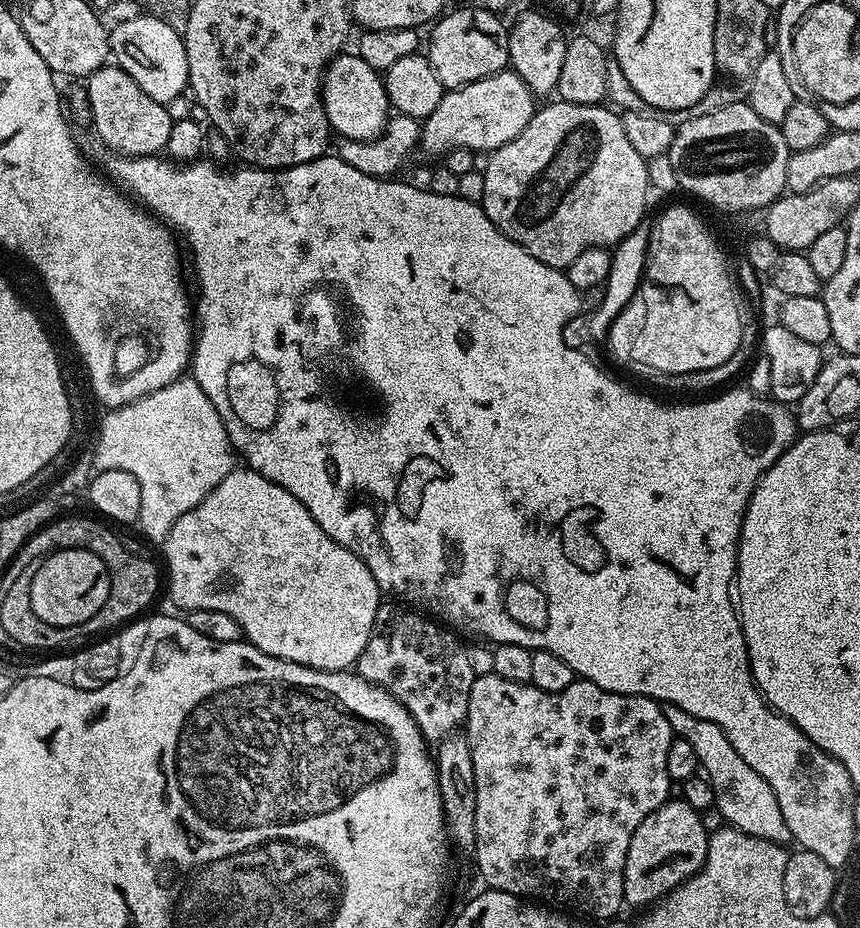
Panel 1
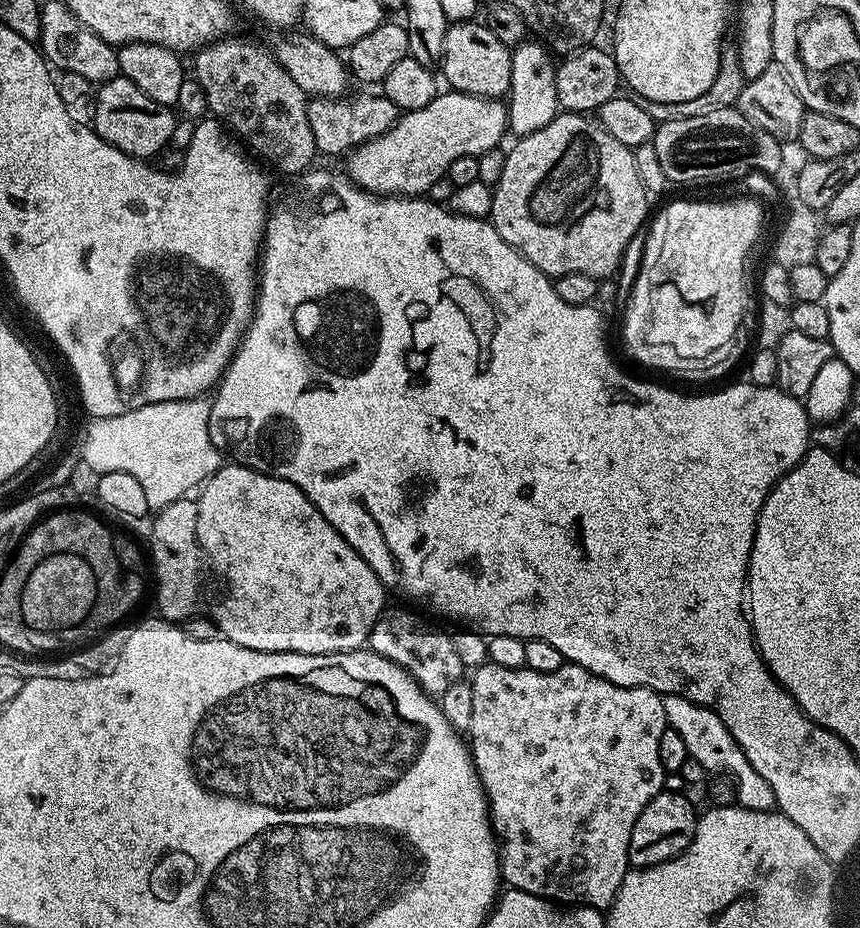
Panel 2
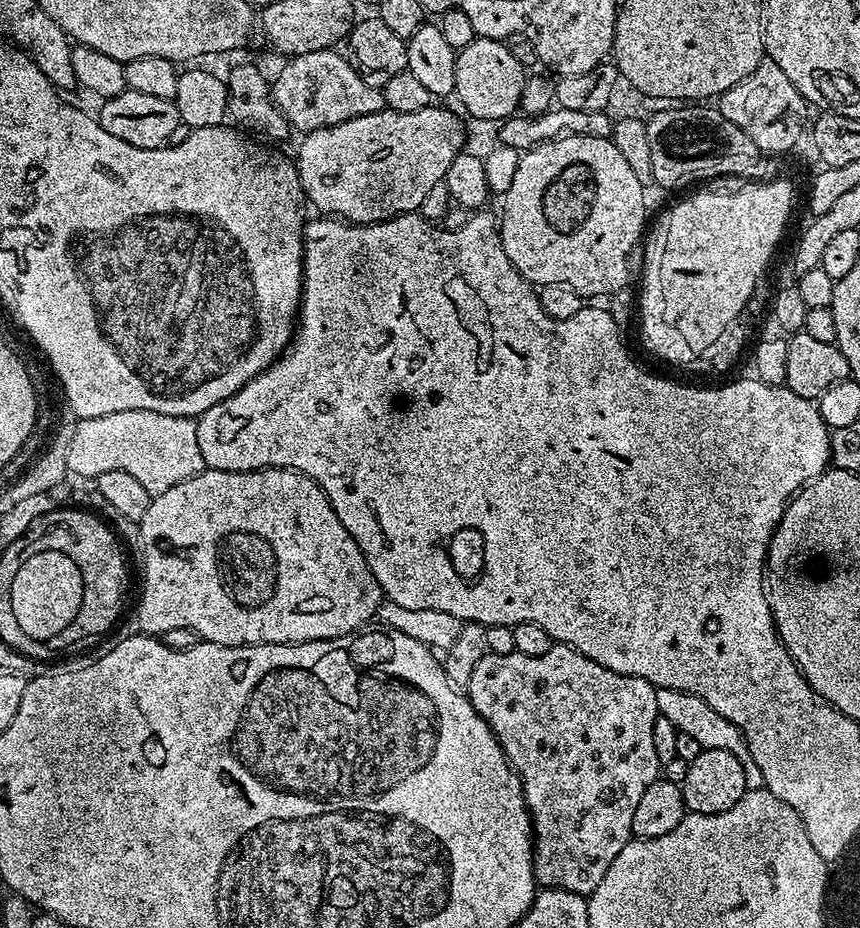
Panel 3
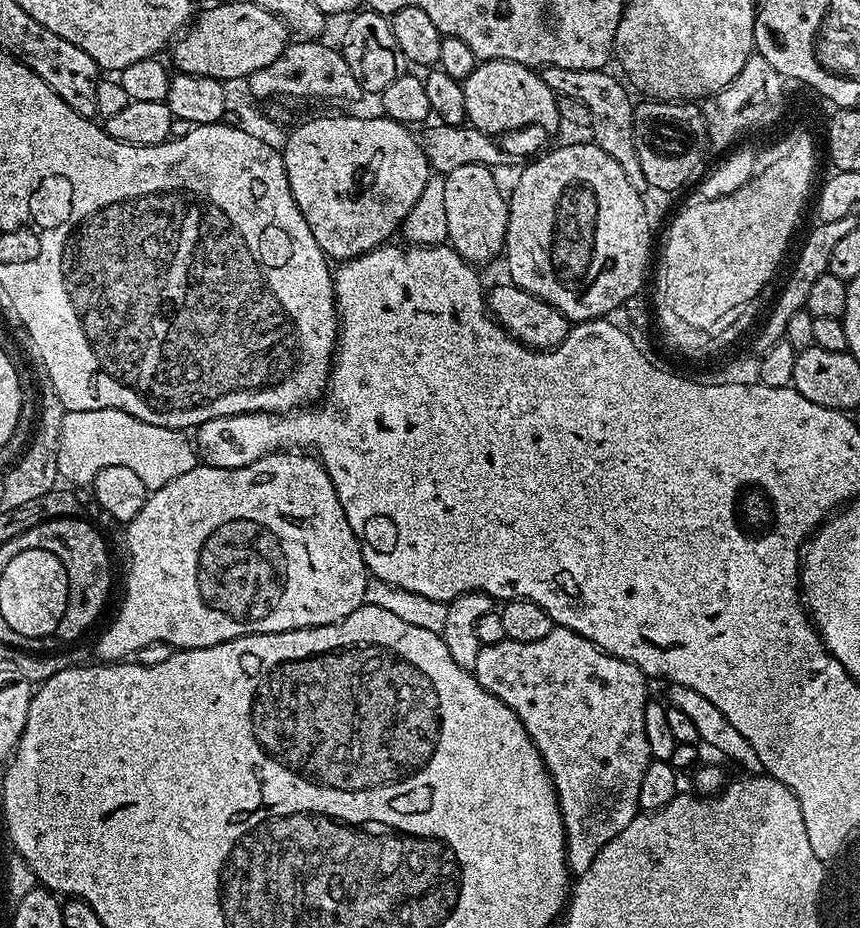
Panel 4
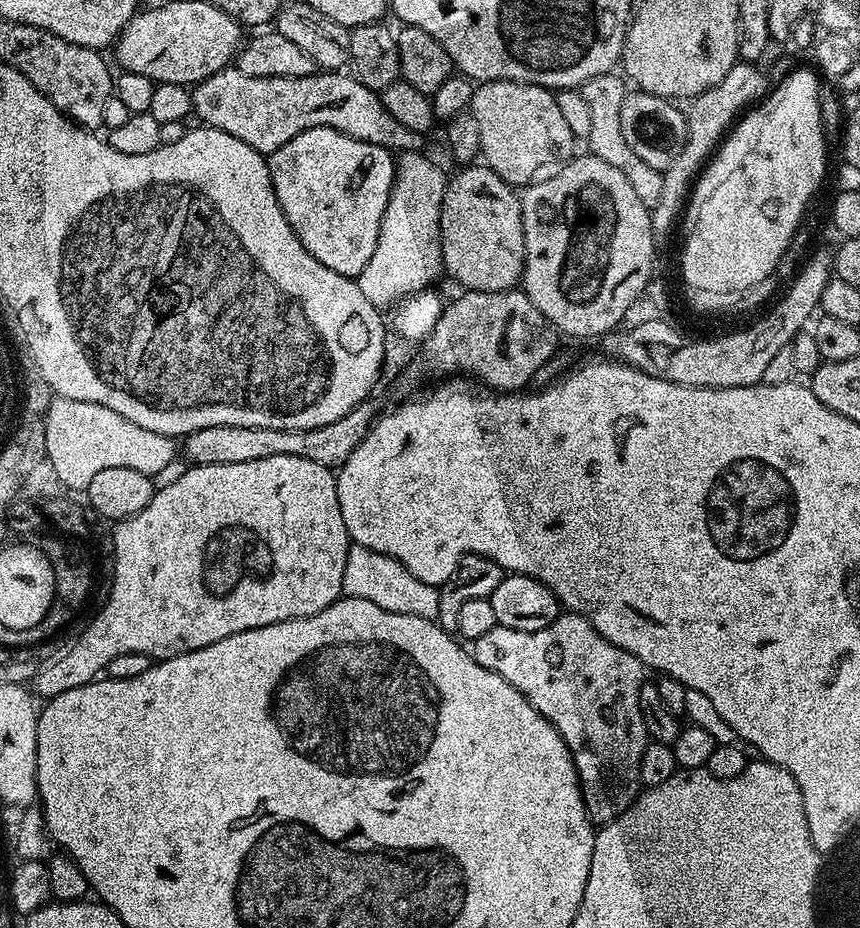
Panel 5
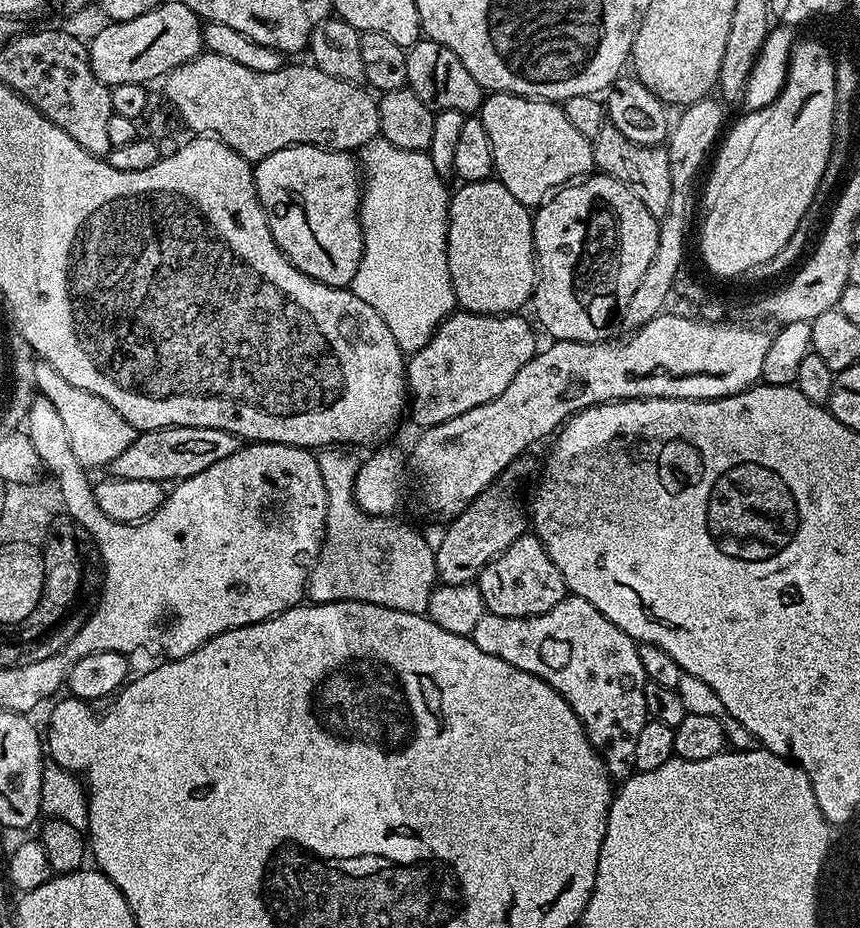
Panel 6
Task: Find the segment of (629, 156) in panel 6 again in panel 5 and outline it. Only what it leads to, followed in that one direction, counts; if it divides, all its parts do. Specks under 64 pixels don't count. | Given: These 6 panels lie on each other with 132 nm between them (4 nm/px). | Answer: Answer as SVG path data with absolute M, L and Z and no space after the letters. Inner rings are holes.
M614 72L596 75L580 87L583 98L586 99L586 106L590 109L591 125L586 146L589 146L587 149L591 155L602 158L604 162L609 162L610 166L621 170L622 174L626 175L626 180L630 182L630 186L633 187L634 194L637 194L643 205L651 208L657 204L658 197L662 194L663 173L647 166L646 162L642 161L634 150L631 150L626 143L626 138L622 135L620 110L627 96L628 86L622 76L620 78L616 75L617 73Z

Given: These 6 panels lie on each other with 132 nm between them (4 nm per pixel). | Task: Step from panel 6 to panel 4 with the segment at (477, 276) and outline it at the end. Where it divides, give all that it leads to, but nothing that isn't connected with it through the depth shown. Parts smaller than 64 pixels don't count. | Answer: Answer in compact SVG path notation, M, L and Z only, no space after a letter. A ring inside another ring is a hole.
M487 164L458 166L444 176L446 186L446 230L447 243L453 250L473 266L488 264L504 250L504 239L508 229L508 201L500 193L500 184Z

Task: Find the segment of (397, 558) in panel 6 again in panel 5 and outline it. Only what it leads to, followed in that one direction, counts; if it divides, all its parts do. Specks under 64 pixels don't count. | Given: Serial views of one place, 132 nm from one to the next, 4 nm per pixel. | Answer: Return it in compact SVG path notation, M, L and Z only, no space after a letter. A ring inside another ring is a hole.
M352 544L349 547L342 586L344 596L366 598L374 602L374 606L382 606L382 610L390 610L394 614L410 614L414 618L427 620L436 620L438 614L440 589L437 585L414 578L414 574L410 574L410 570L406 570L400 560L363 548L361 544Z

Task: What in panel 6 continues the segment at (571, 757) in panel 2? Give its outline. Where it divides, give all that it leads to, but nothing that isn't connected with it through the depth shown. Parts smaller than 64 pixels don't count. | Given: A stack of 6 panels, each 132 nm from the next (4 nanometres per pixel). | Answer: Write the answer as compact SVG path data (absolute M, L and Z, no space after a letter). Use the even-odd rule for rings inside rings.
M571 594L565 596L562 602L558 602L558 606L554 606L554 610L546 610L546 614L537 616L506 618L502 614L485 611L484 616L478 618L478 623L474 625L471 637L474 646L478 646L478 650L486 650L486 654L494 654L494 658L502 658L502 662L510 662L510 666L518 666L518 670L526 670L526 674L534 674L546 681L554 690L558 690L558 694L562 694L562 698L566 698L566 702L572 707L574 714L578 714L578 718L584 724L588 740L596 747L596 753L603 758L609 776L616 782L628 779L636 763L634 749L638 747L638 734L642 734L642 726L650 718L646 710L646 694L644 693L646 677L642 670L642 658L638 658L637 641L630 639L618 626L614 626L614 622L610 622L610 618L606 618L606 614L602 614L602 610L598 610L593 604L586 602L586 598L578 598Z

